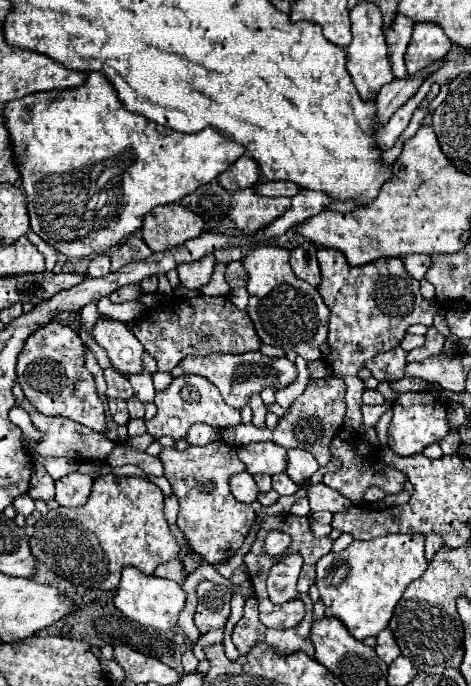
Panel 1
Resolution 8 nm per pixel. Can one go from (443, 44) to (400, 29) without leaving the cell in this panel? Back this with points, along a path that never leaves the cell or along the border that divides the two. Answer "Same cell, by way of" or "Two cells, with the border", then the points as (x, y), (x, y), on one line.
Two cells, with the border (408, 75), (407, 67), (404, 63), (404, 55), (407, 51), (407, 46), (411, 41), (414, 23)

